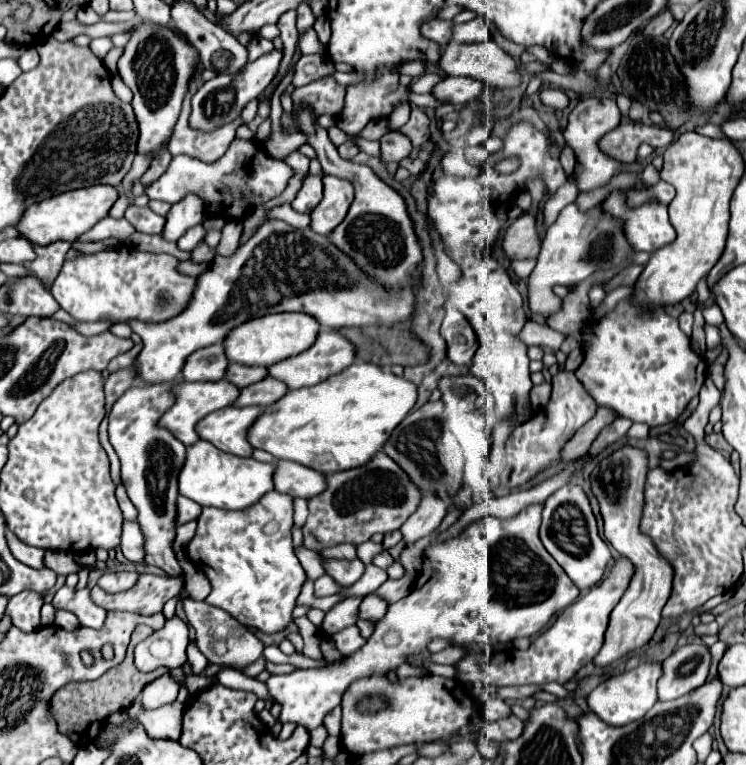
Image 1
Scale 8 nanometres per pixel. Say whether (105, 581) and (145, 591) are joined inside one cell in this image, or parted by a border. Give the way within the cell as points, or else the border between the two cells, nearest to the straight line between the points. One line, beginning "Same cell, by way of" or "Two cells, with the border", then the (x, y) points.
Two cells, with the border (98, 586), (107, 593), (122, 593), (123, 591), (129, 591), (129, 589), (132, 589), (137, 584), (140, 574)

